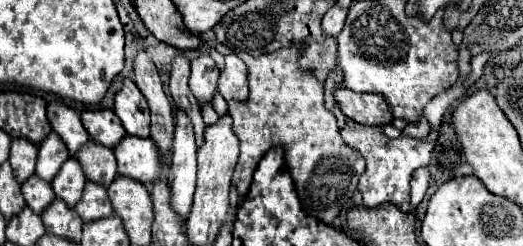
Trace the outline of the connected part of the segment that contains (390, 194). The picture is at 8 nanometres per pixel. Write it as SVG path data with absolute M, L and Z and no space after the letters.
M346 125L342 129L342 139L352 149L360 151L362 157L366 159L366 171L362 173L360 183L358 183L358 189L362 191L366 207L378 207L386 201L400 207L404 201L408 201L410 199L410 177L414 169L426 167L436 147L436 141L430 141L428 137L414 139L414 137L402 135L398 139L388 139L384 133L380 133L378 127L368 127L368 125L354 125L354 127Z

